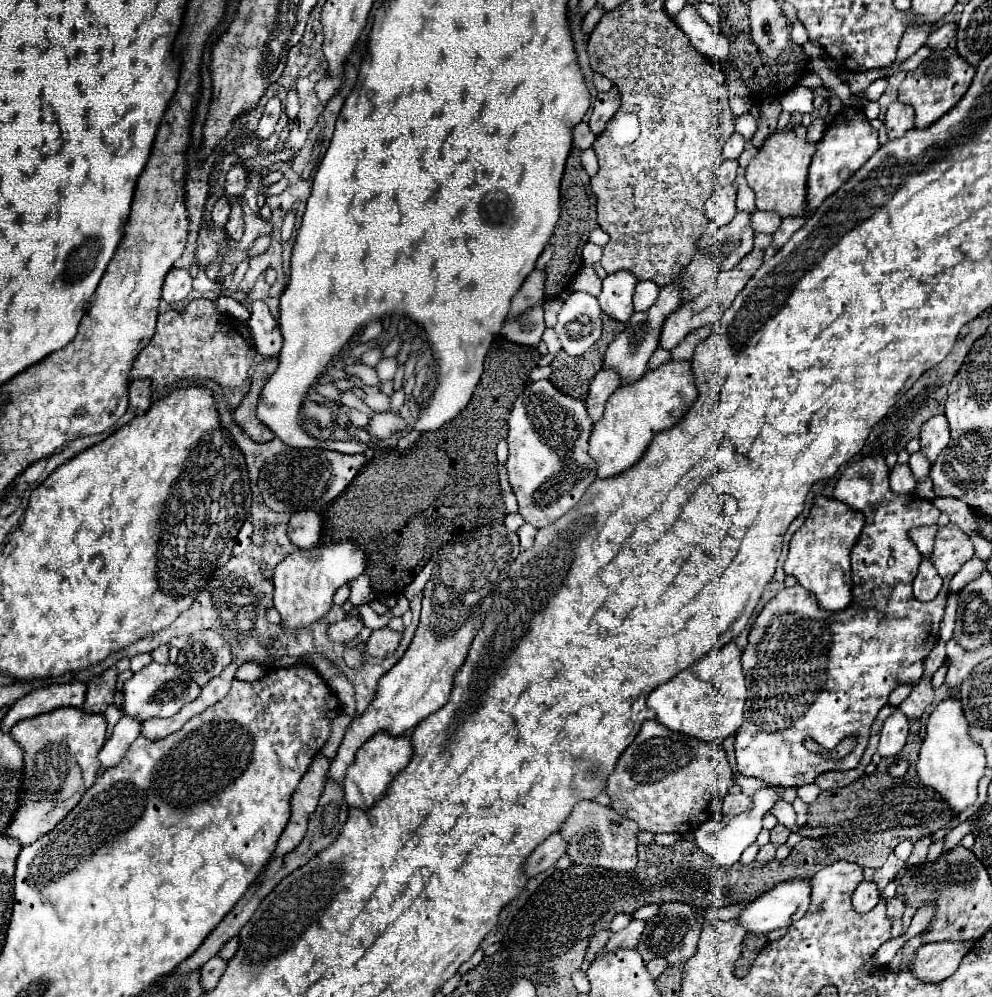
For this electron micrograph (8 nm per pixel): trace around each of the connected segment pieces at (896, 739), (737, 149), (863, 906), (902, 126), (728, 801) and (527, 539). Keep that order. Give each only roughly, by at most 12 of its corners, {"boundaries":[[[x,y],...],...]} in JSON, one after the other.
{"boundaries":[[[897,709],[881,729],[879,755],[897,755],[907,739],[909,721]],[[733,133],[723,147],[725,159],[737,159],[745,147],[745,139]],[[863,881],[853,893],[853,907],[867,913],[879,903],[877,883]],[[901,101],[887,107],[887,137],[897,139],[913,129],[913,107]],[[728,793],[722,813],[735,816],[751,808],[751,796]],[[529,523],[517,531],[521,549],[533,547],[537,529]]]}

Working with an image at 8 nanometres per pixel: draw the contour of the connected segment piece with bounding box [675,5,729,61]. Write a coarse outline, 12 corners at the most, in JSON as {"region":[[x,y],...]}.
{"region":[[693,5],[675,17],[705,57],[727,61],[729,41]]}

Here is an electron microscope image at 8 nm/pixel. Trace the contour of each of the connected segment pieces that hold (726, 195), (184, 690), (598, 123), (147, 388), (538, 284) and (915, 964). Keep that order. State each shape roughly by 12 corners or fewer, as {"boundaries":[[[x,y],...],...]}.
{"boundaries":[[[733,185],[711,193],[709,221],[723,227],[735,217]],[[149,663],[125,683],[121,713],[173,717],[201,687],[177,663]],[[619,89],[599,93],[589,127],[601,135],[621,105]],[[151,379],[129,385],[129,403],[147,411],[151,407]],[[535,269],[511,301],[507,319],[543,303],[545,271]],[[969,941],[927,943],[911,961],[923,981],[943,981],[973,947]]]}

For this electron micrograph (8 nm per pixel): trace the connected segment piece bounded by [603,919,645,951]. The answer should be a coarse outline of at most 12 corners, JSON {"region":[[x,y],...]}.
{"region":[[633,919],[623,931],[611,935],[611,947],[637,947],[645,921]]}

